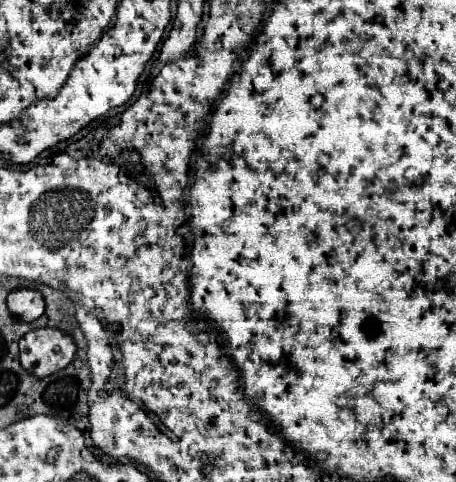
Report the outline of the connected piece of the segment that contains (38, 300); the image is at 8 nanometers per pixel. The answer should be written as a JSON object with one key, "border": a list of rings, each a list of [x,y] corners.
{"border":[[[18,288],[8,294],[8,308],[24,322],[32,322],[44,314],[44,298],[38,290]]]}

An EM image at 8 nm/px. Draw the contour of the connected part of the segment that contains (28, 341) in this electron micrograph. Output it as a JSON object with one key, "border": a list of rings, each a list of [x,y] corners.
{"border":[[[36,328],[20,338],[20,364],[38,378],[66,368],[74,354],[74,338],[58,328]]]}

